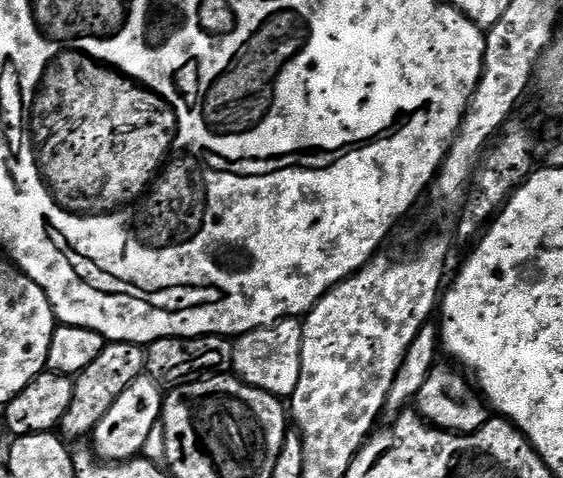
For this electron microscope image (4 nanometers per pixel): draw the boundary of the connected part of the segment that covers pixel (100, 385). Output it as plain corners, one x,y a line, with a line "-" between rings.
116,340
107,342
104,350
100,350
100,358
92,362
80,375
73,377
74,389
72,402
64,414
60,425
60,432
67,441
73,442
81,436
89,437
102,424
104,414
112,410
112,402
136,382
136,378
143,375
146,370
146,348
140,344

